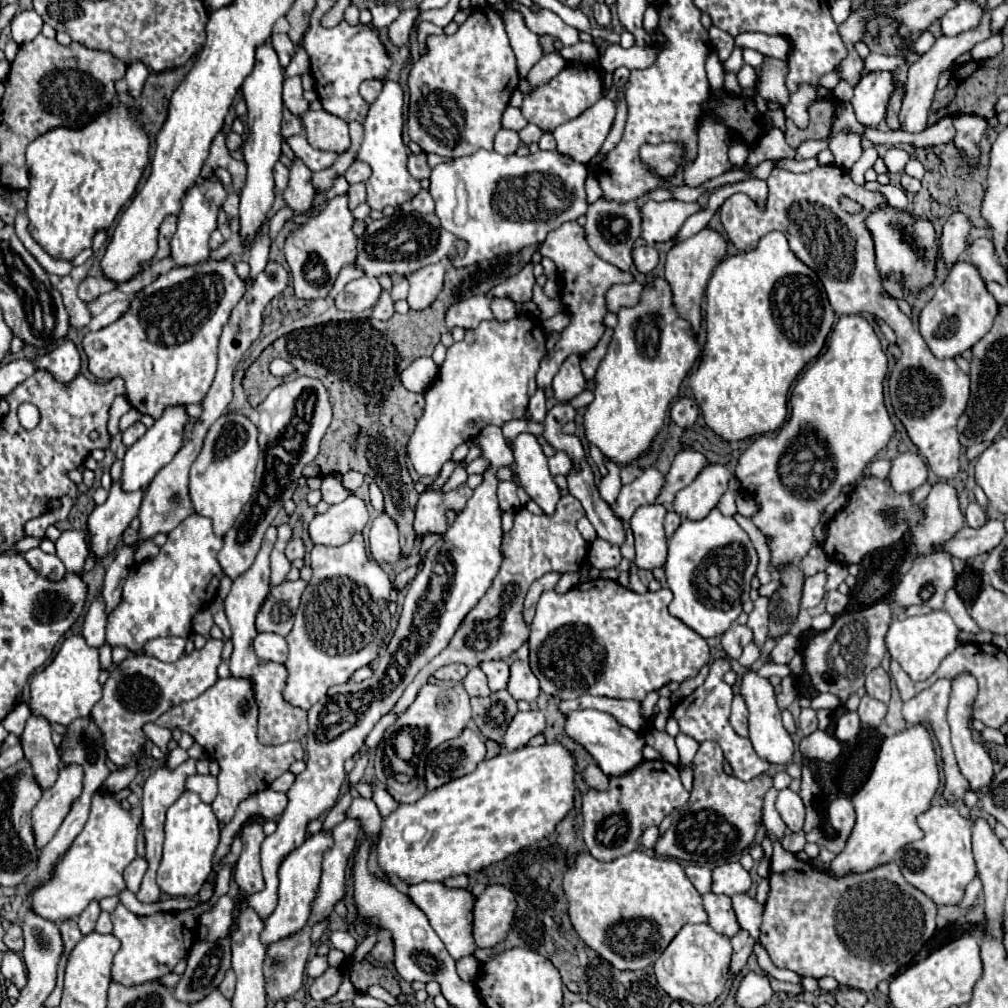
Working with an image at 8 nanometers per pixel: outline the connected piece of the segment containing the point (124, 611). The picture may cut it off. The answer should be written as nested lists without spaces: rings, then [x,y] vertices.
[[[191,515],[181,521],[161,547],[155,559],[149,559],[125,579],[121,603],[109,613],[107,643],[111,647],[125,645],[129,651],[139,651],[145,641],[155,637],[187,637],[191,619],[203,607],[209,607],[217,595],[219,581],[225,577],[217,553],[223,547],[223,537],[215,535],[211,521],[201,515]]]

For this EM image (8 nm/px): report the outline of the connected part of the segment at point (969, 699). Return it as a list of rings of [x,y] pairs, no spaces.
[[[961,673],[959,677],[955,677],[951,701],[949,701],[949,709],[947,709],[947,721],[951,727],[951,743],[953,743],[953,751],[955,751],[959,769],[969,779],[971,789],[979,791],[983,785],[989,785],[989,781],[993,779],[993,761],[991,761],[987,749],[981,743],[973,741],[973,735],[971,735],[971,703],[973,703],[975,695],[977,695],[977,681],[973,679],[973,675]]]

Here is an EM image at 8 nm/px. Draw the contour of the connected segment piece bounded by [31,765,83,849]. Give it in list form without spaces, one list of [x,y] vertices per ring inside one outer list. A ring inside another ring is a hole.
[[[69,765],[63,767],[55,785],[43,791],[41,801],[33,807],[31,813],[31,829],[37,849],[43,849],[53,839],[61,821],[65,819],[65,813],[69,813],[73,801],[77,799],[77,793],[81,793],[81,785],[81,767]]]

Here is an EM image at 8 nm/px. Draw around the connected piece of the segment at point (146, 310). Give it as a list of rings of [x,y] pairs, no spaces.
[[[205,261],[193,267],[171,269],[169,273],[157,277],[151,285],[143,287],[123,317],[99,331],[89,331],[83,337],[83,351],[89,357],[89,371],[107,381],[123,377],[129,403],[143,415],[151,415],[155,419],[159,419],[167,407],[199,403],[209,391],[217,371],[221,329],[243,293],[245,283],[237,277],[235,267],[229,261]]]

